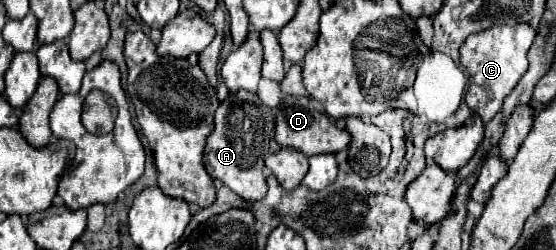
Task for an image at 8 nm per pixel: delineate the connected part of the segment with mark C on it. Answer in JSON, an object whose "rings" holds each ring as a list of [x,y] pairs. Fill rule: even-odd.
{"rings":[[[530,23],[494,25],[492,29],[470,35],[460,47],[460,61],[470,71],[470,85],[464,99],[484,123],[500,111],[504,97],[512,93],[522,75],[528,71],[528,49],[532,47],[534,37],[536,29]]]}

